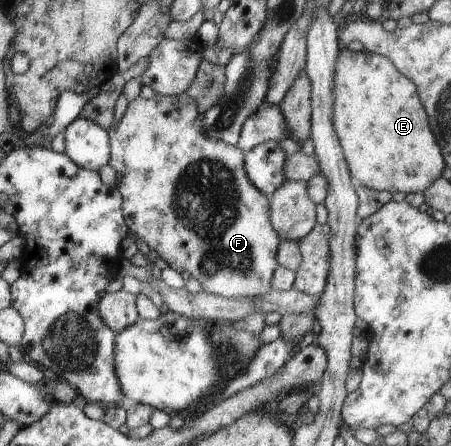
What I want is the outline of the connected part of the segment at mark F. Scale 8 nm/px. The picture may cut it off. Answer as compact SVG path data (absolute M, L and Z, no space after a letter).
M157 93L149 99L137 96L129 101L127 110L120 121L114 123L107 131L110 143L110 156L108 164L115 169L116 188L123 198L121 211L125 216L128 233L135 239L145 241L158 257L162 257L168 267L175 271L189 271L190 277L197 279L203 287L202 291L209 292L226 298L247 296L254 298L272 289L271 280L275 269L279 266L276 253L282 239L273 229L269 219L270 205L269 197L261 193L250 181L245 173L245 152L237 146L227 145L225 142L211 139L203 132L203 113L196 101L187 93L180 96L162 96Z

